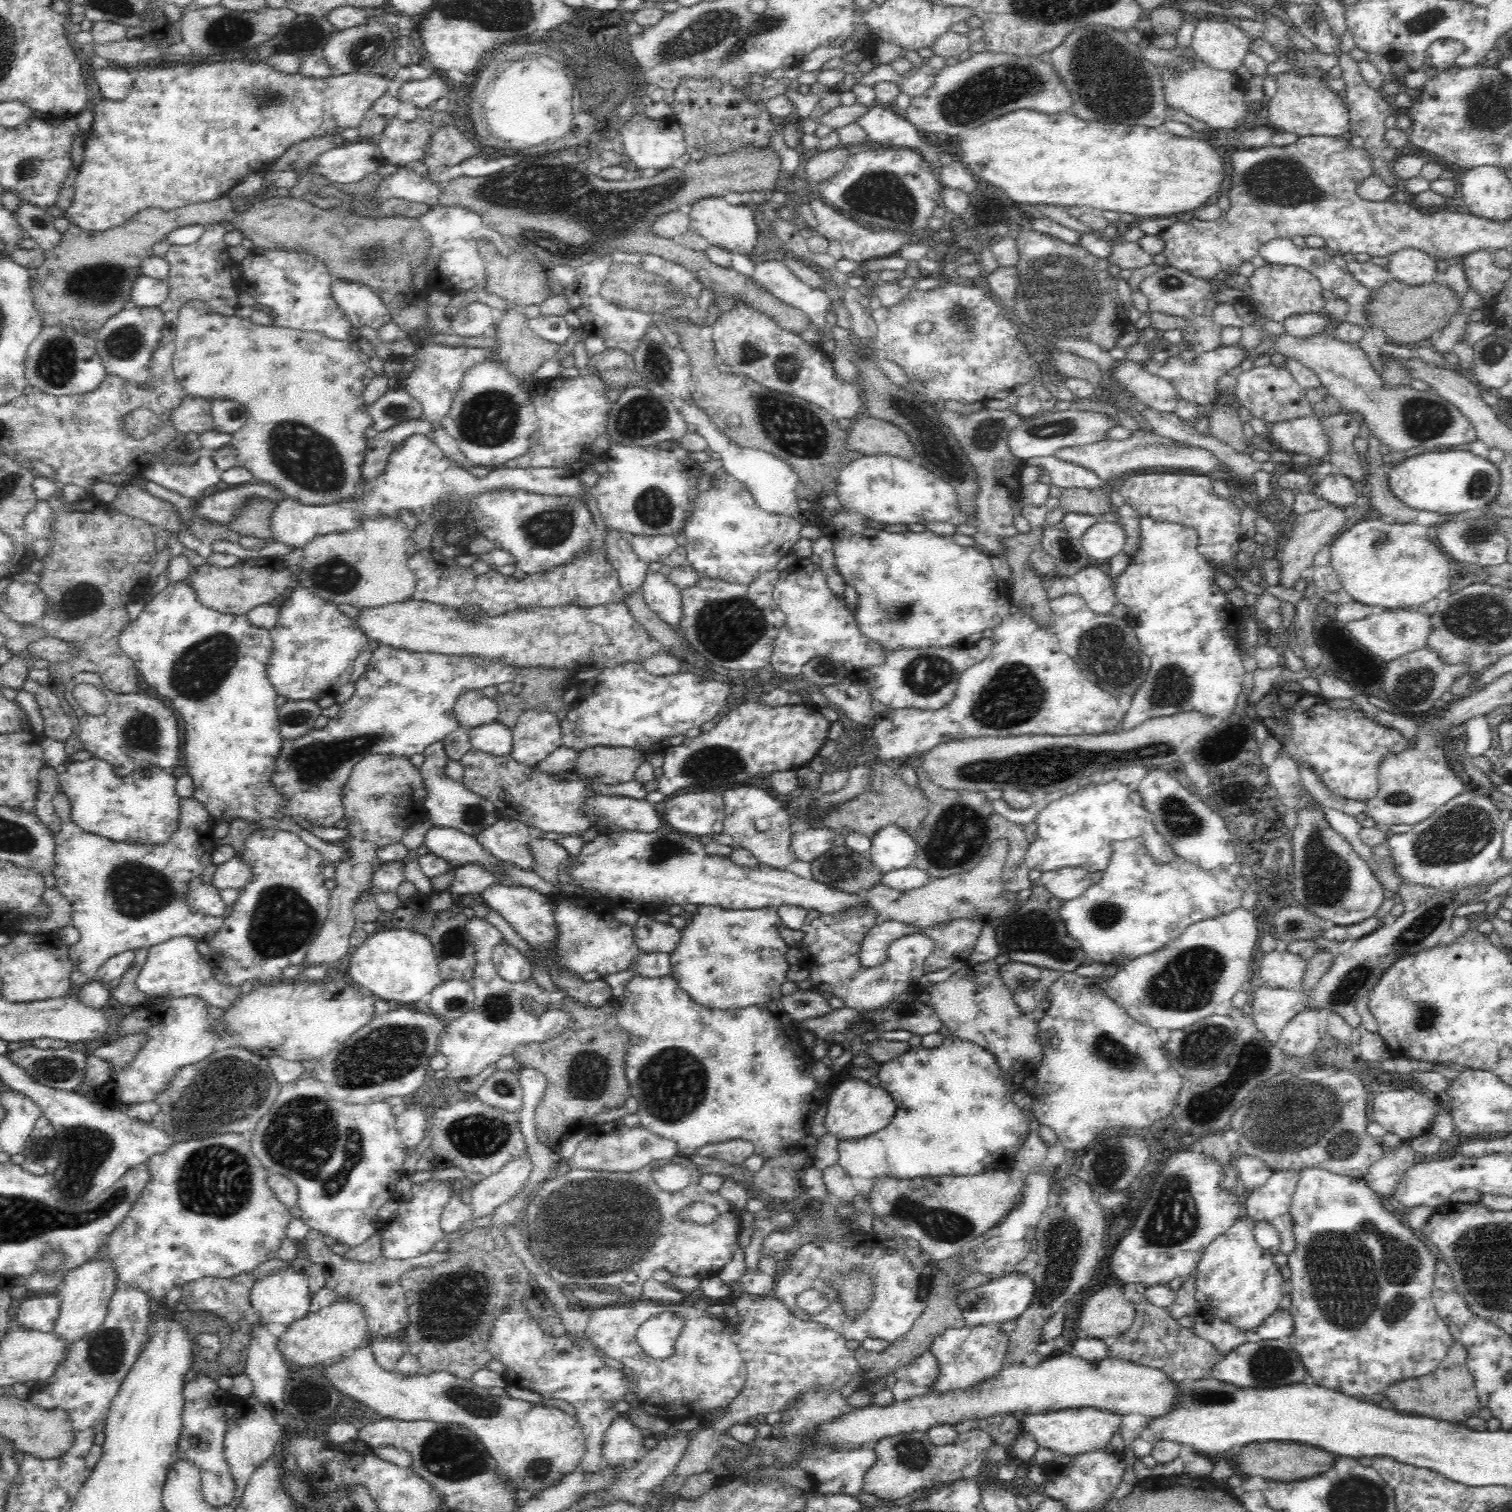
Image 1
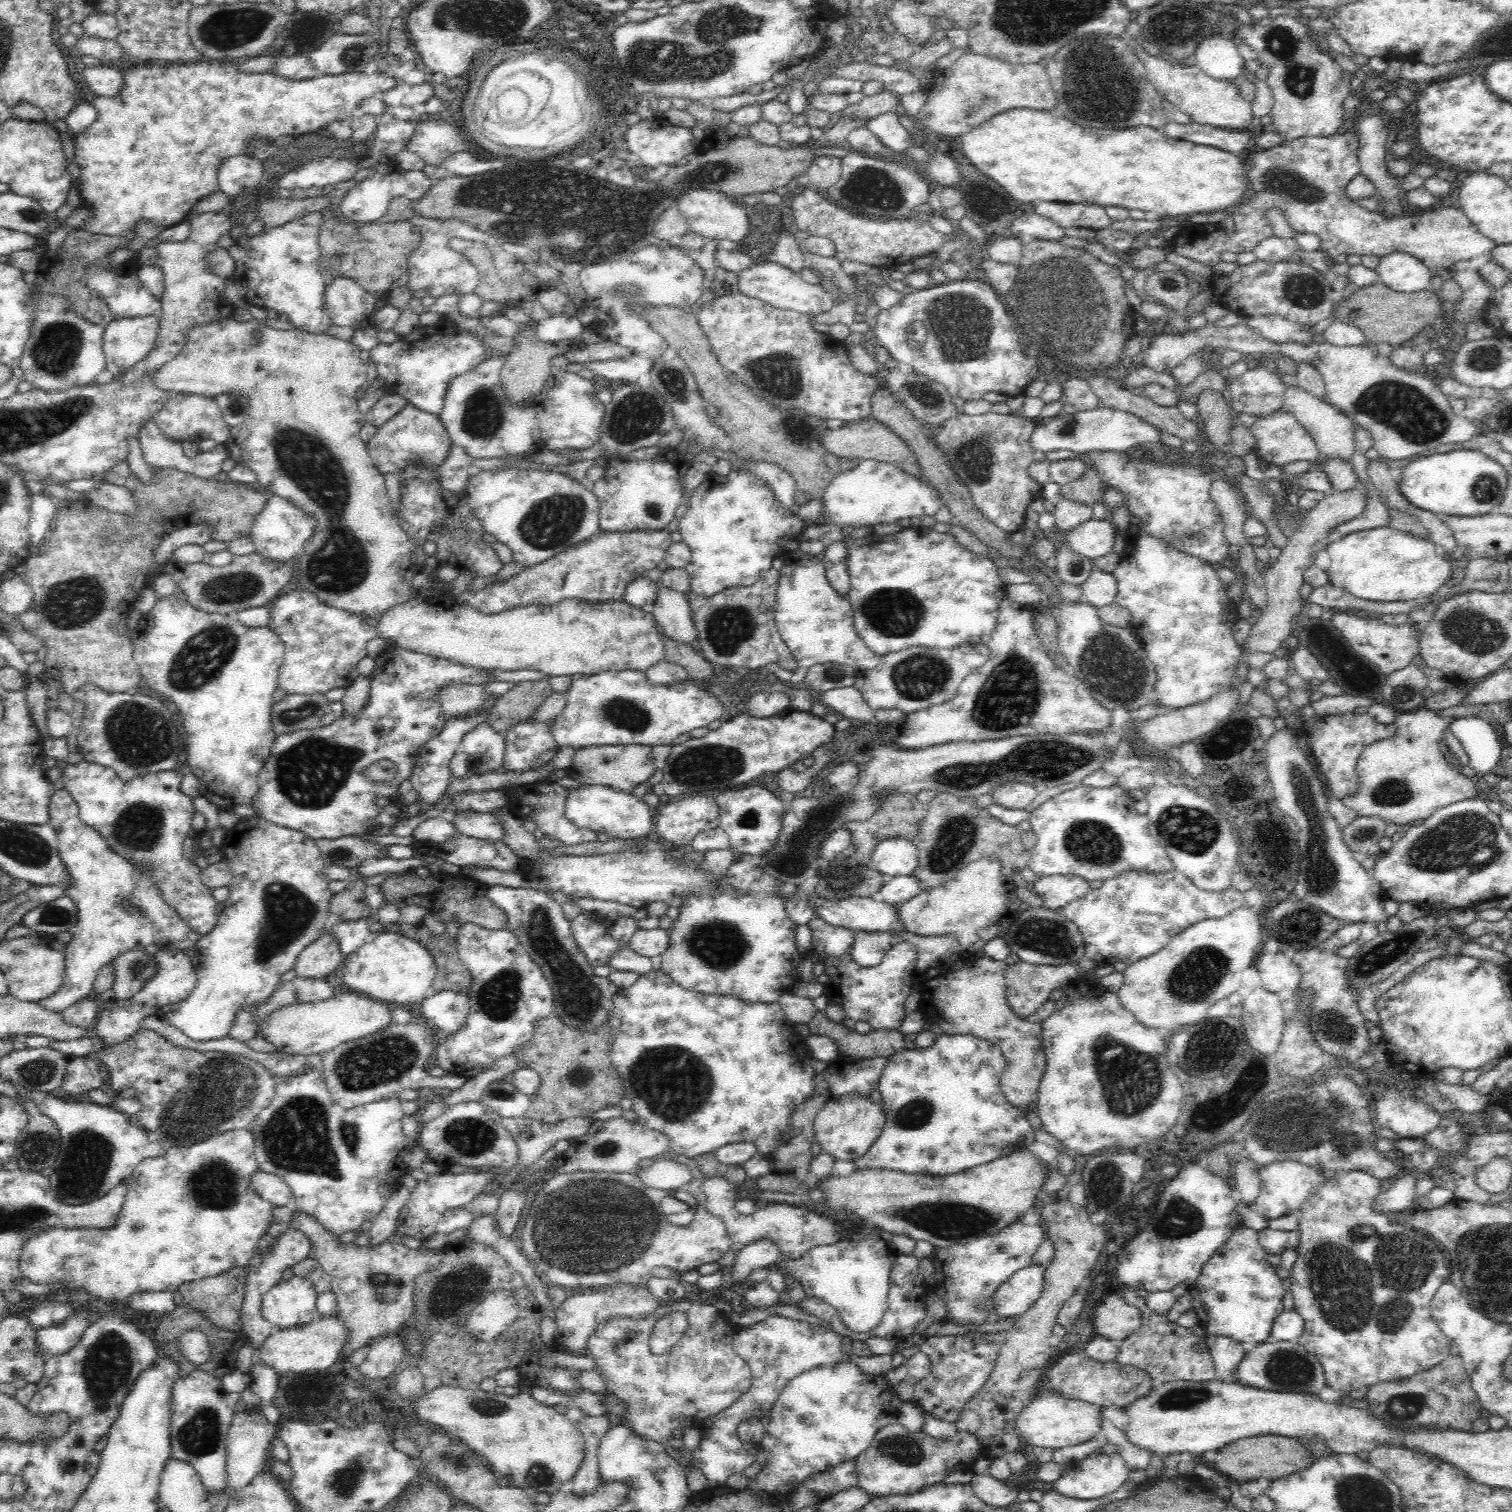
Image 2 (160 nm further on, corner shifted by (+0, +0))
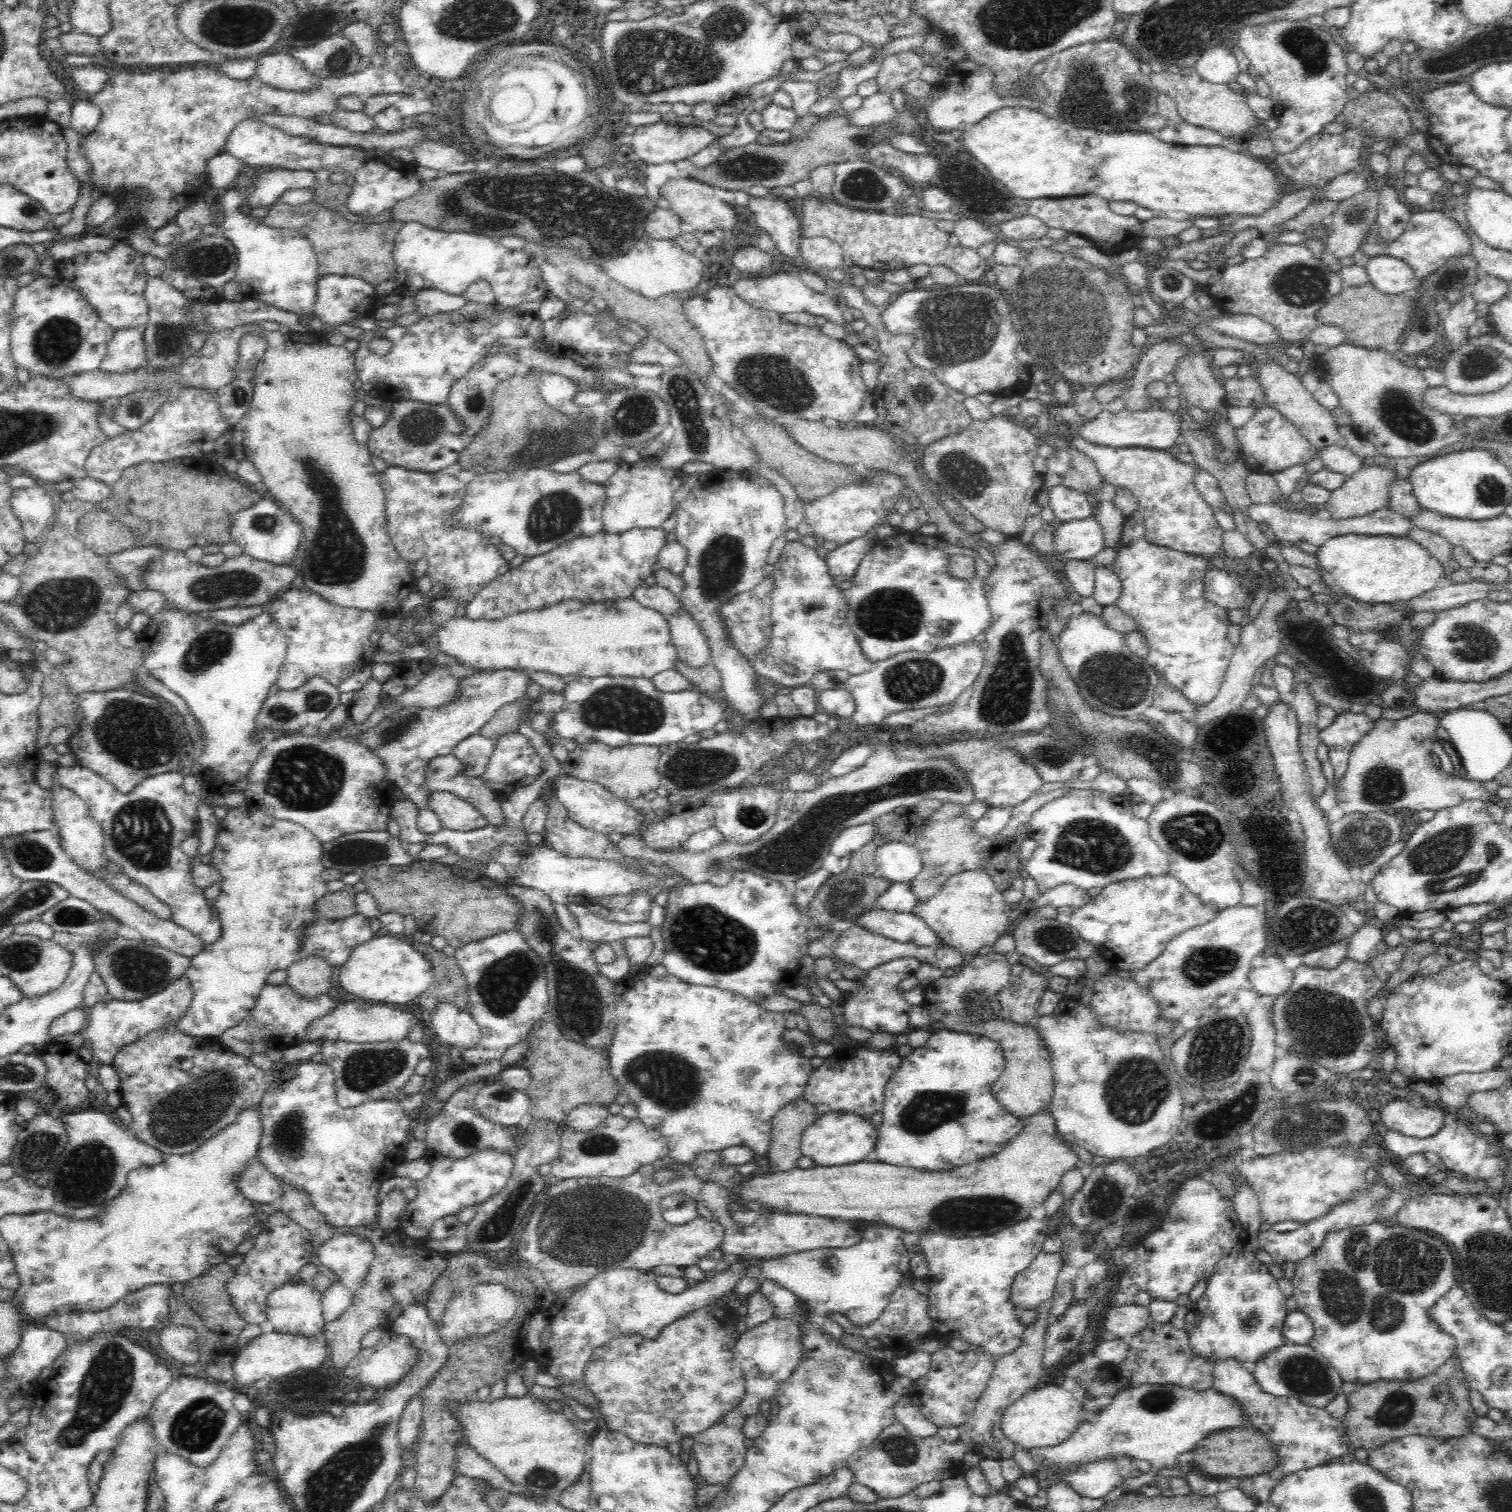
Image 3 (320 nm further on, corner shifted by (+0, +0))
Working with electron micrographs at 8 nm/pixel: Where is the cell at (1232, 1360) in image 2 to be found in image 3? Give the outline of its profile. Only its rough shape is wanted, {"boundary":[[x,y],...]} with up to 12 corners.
{"boundary":[[1218,1362],[1211,1387],[1278,1453],[1242,1477],[1256,1506],[1288,1474],[1348,1452],[1343,1422],[1294,1396],[1263,1392],[1251,1369]]}

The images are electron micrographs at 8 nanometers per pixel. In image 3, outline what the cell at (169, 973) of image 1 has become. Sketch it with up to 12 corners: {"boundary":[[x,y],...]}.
{"boundary":[[180,977],[139,1001],[99,1002],[82,1029],[94,1065],[176,1028],[193,994]]}

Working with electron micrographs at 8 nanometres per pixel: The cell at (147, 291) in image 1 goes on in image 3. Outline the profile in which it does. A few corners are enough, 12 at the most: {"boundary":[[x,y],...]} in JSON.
{"boundary":[[124,240],[56,264],[100,320],[143,328],[149,277]]}

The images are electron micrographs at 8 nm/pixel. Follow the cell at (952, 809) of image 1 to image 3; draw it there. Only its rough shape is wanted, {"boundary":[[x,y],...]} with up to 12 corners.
{"boundary":[[942,803],[914,846],[922,868],[909,887],[918,902],[948,878],[986,871],[1012,885],[1008,843],[973,832],[963,805]]}

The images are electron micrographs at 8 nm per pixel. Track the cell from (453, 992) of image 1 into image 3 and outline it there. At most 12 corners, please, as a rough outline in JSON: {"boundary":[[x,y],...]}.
{"boundary":[[438,1003],[428,1025],[448,1046],[476,1046],[480,1029],[471,1013]]}

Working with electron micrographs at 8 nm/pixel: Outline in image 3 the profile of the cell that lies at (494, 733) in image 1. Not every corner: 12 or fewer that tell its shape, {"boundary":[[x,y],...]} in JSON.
{"boundary":[[476,733],[452,753],[466,775],[478,777],[495,740]]}

